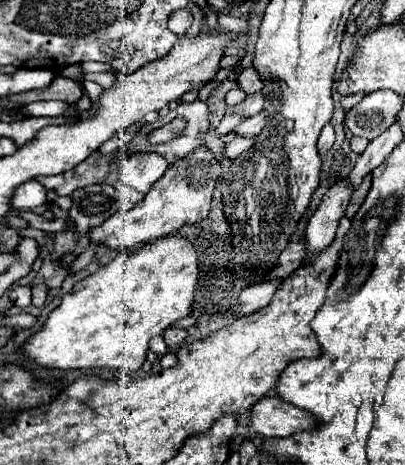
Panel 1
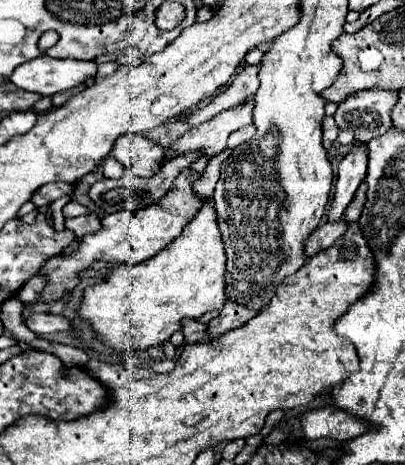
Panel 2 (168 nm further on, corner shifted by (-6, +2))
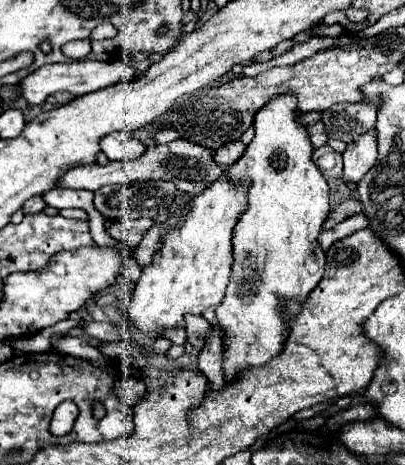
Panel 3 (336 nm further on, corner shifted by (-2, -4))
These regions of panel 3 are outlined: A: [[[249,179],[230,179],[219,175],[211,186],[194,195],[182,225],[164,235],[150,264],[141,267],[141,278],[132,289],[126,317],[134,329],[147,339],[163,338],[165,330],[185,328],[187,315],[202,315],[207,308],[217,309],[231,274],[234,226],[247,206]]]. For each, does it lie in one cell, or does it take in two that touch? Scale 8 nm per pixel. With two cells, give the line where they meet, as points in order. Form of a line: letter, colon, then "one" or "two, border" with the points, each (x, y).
A: one

